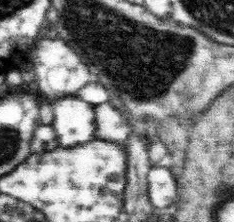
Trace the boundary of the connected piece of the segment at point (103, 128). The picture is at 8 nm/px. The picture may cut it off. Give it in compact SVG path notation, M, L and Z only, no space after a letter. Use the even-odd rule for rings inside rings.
M102 103L93 108L94 132L98 140L123 144L124 138L130 134L130 124L110 103Z

